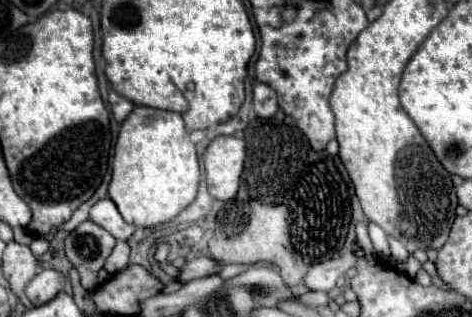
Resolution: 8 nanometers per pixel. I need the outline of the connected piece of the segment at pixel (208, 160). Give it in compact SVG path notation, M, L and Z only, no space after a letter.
M217 136L205 150L205 178L209 194L217 200L235 198L245 164L245 140Z

